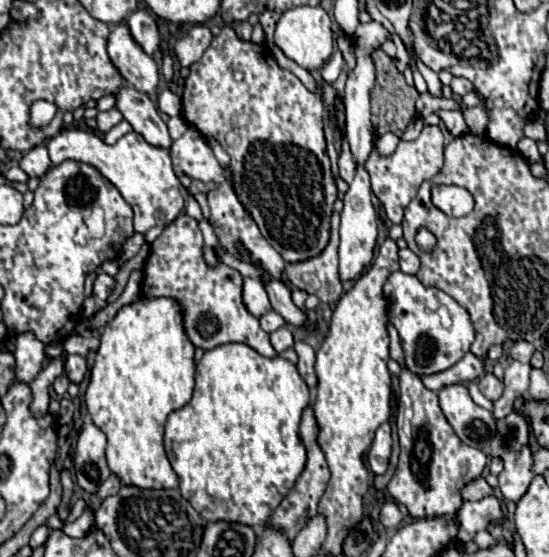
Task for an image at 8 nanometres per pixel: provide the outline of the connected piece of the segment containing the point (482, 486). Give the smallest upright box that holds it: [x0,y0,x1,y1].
[463,478,493,502]

